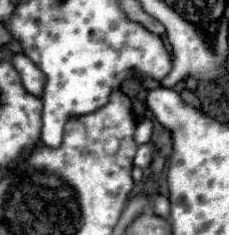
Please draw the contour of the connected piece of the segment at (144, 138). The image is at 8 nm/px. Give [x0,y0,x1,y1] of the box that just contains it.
[135,118,153,144]

